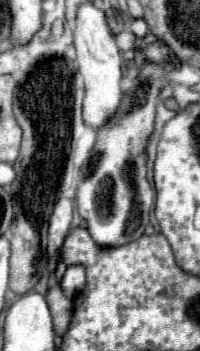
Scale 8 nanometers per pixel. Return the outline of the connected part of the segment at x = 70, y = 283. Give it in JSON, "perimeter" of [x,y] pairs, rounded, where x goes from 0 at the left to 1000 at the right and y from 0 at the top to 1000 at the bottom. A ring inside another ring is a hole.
{"perimeter":[[[345,758],[315,798],[305,798],[305,826],[335,849],[375,849],[385,832],[425,815],[425,769],[415,758]]]}

